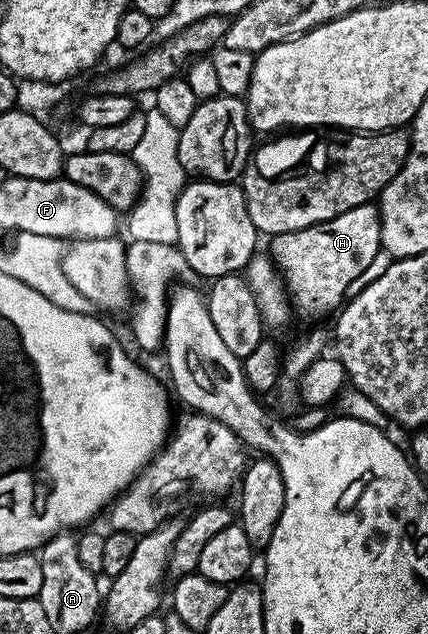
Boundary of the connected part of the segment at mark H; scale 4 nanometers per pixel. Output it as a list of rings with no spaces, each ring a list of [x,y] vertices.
[[[374,202],[357,205],[357,209],[349,209],[337,217],[324,223],[309,225],[309,229],[297,229],[293,233],[281,233],[270,236],[269,254],[275,267],[283,277],[283,286],[287,288],[290,306],[299,315],[307,319],[319,319],[322,315],[338,312],[347,299],[346,289],[351,281],[365,272],[373,259],[381,250],[381,221],[379,209]]]

